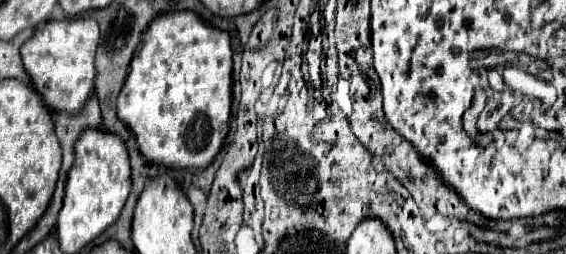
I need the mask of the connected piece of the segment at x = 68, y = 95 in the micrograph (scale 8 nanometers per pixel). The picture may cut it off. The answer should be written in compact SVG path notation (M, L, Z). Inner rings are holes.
M94 18L48 20L44 26L36 28L32 38L20 48L24 68L48 108L68 114L78 114L82 110L86 98L94 90L94 56L98 38L100 32Z

